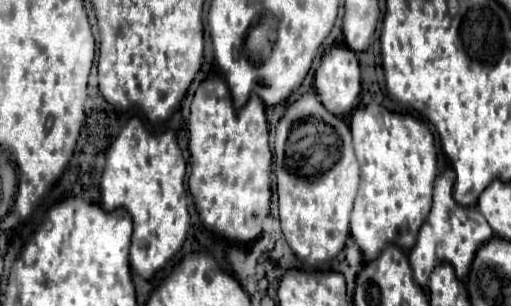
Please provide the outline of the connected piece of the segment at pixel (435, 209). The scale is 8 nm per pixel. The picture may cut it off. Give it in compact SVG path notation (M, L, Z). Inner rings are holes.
M446 168L434 180L434 202L432 202L432 210L428 214L428 222L436 232L438 258L444 262L450 262L456 270L456 276L464 278L470 270L470 264L474 260L476 250L492 238L492 228L488 228L488 222L484 220L484 216L480 216L478 206L460 206L454 200L454 196L452 196L452 182L454 182L452 176L454 174L452 172L454 172L452 168Z

